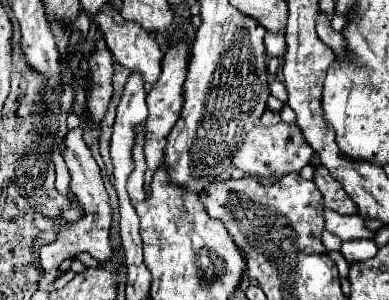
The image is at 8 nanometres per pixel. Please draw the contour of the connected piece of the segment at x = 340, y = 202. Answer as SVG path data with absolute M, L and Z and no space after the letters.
M319 165L315 169L313 181L315 181L317 189L323 193L325 207L329 207L341 215L355 215L357 213L357 205L353 205L353 201L345 193L345 189L341 189L341 185L329 175L329 171L323 165Z

